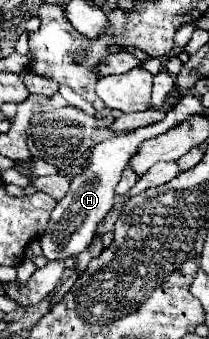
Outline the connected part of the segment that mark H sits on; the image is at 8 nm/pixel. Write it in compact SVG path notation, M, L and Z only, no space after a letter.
M139 127L139 129L133 129L129 133L115 135L111 139L97 143L91 149L87 165L81 167L81 171L71 179L67 195L57 203L57 207L51 213L49 229L39 239L43 255L49 261L79 255L81 251L85 251L89 247L89 243L93 241L93 235L95 235L95 225L113 209L113 203L115 203L113 189L119 183L123 169L127 167L133 153L139 151L141 143L151 139L151 137L145 135L145 129L147 127Z

